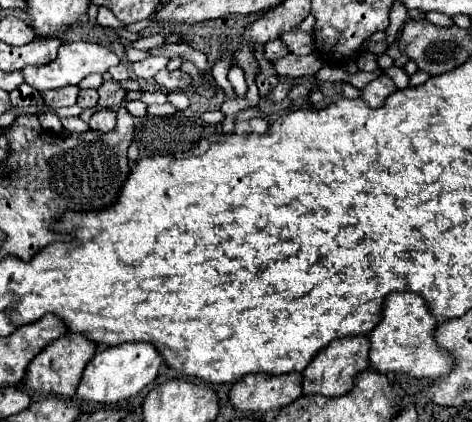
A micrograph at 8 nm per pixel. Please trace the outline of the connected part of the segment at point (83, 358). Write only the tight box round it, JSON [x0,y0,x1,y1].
[26,332,98,396]

